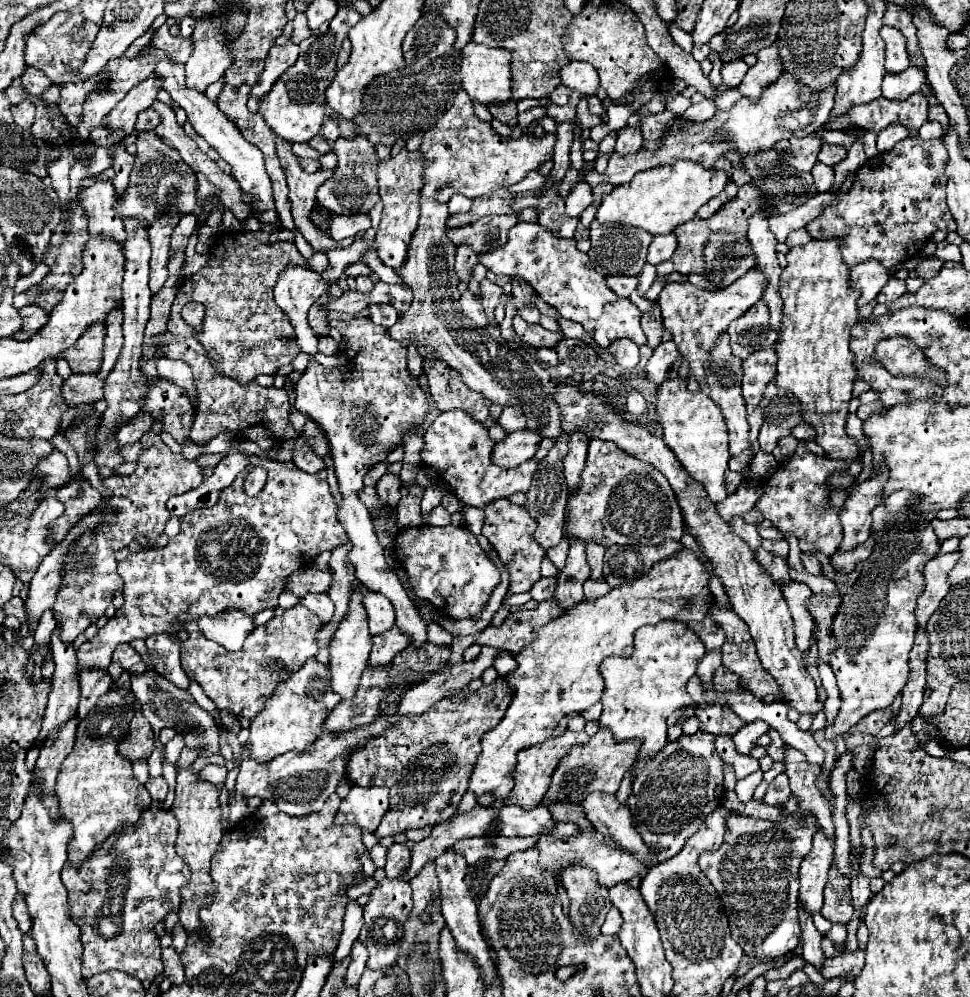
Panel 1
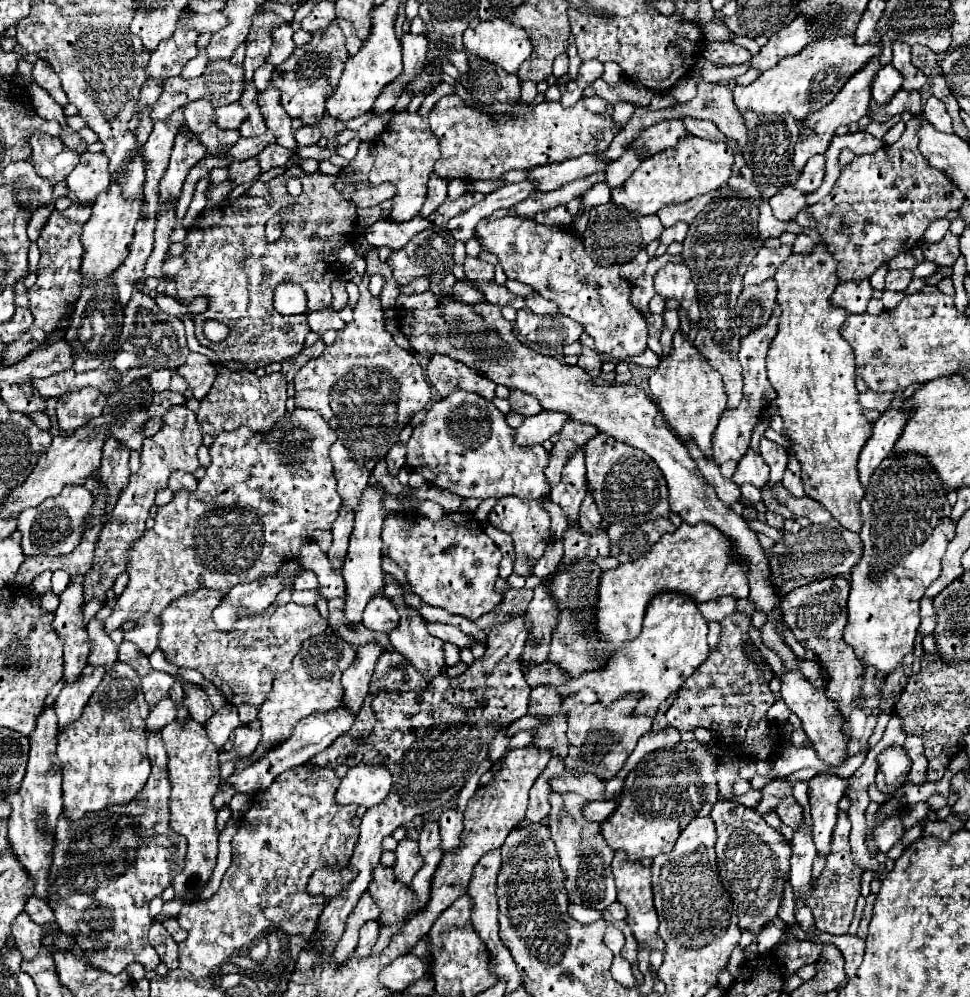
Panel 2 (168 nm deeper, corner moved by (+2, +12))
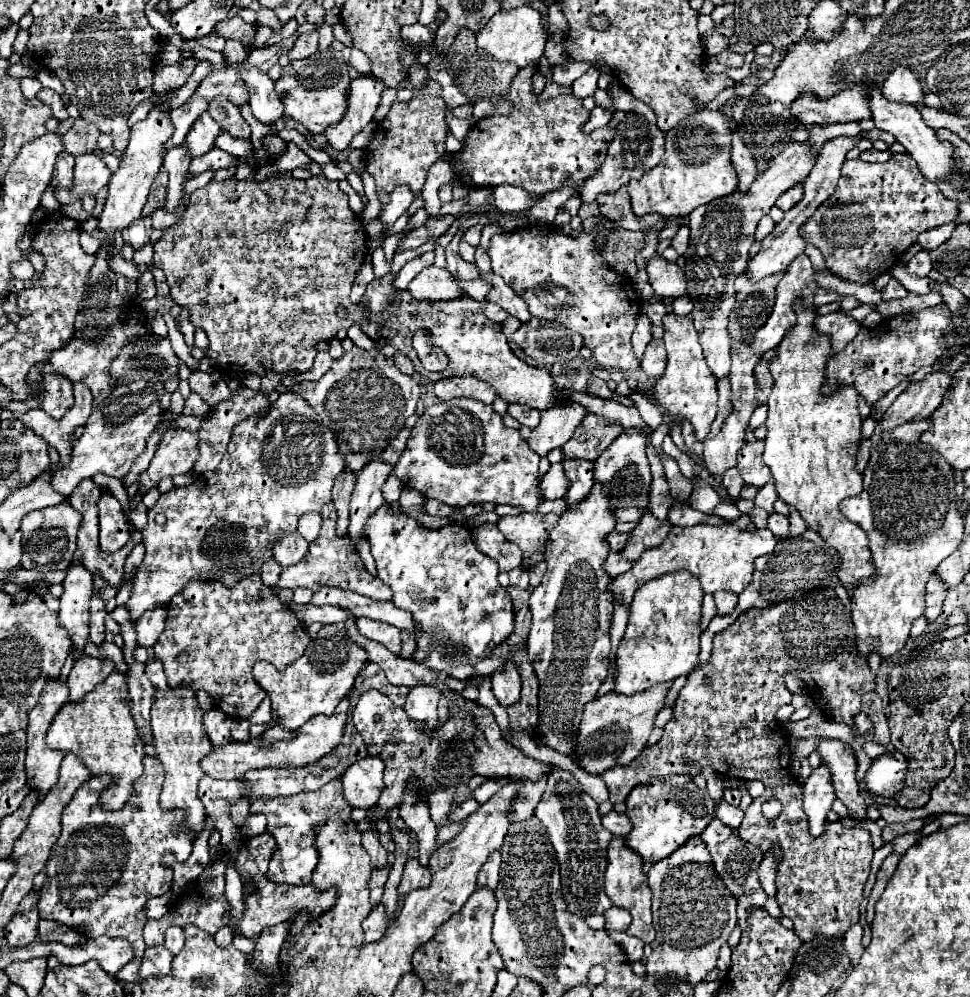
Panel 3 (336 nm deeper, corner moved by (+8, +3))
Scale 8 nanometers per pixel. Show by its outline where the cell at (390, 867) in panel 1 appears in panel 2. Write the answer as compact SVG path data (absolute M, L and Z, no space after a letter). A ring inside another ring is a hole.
M400 840L396 848L396 864L394 864L394 874L402 884L410 884L414 874L422 868L422 856L418 852L418 842L414 840Z

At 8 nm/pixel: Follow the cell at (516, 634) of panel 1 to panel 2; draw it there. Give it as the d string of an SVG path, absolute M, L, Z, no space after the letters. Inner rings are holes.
M516 616L488 632L488 650L484 658L474 660L462 676L446 678L442 674L442 678L434 678L434 686L420 692L380 690L374 694L370 706L376 714L376 724L364 744L364 762L386 766L394 782L386 800L366 810L362 818L360 840L350 858L350 866L358 868L358 876L338 898L328 900L316 926L320 934L316 942L318 950L330 954L344 934L346 918L358 898L368 890L372 866L380 862L382 838L414 816L440 814L444 808L454 808L456 794L488 756L488 746L498 728L526 716L530 686L520 666L526 634L524 616Z

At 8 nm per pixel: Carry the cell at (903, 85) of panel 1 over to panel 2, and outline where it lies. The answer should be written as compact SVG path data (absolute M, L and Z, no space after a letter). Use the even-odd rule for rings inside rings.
M884 66L876 72L874 80L872 80L872 100L878 104L884 104L890 100L890 96L894 96L898 92L898 88L902 86L902 74L898 74L898 70L894 70L892 66Z

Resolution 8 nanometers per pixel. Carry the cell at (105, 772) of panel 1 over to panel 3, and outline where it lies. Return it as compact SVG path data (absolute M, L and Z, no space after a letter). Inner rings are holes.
M114 671L80 701L68 701L54 717L46 733L46 743L64 755L74 753L92 777L108 775L110 785L100 793L100 807L122 809L134 793L134 781L144 769L144 741L140 739L130 715L126 677Z

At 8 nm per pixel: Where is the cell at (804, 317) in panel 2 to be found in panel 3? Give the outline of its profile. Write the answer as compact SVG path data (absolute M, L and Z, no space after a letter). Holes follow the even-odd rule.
M796 301L794 311L798 317L796 325L784 335L784 339L776 347L776 357L768 361L774 385L772 385L772 393L768 399L768 419L766 419L768 435L764 439L766 449L764 449L762 459L772 471L778 497L784 503L794 505L800 511L800 515L804 517L808 529L814 529L816 533L820 533L826 539L826 543L840 553L840 557L842 557L842 565L838 571L840 581L856 585L858 581L874 575L874 571L872 571L874 567L870 563L868 537L858 527L858 523L846 519L840 513L838 505L842 499L858 495L862 491L862 475L856 471L856 453L858 453L860 441L862 441L862 419L860 419L858 405L856 405L858 393L854 387L840 385L834 391L830 391L828 395L822 395L822 387L826 383L826 363L828 363L830 351L832 351L830 339L828 339L828 335L816 331L816 327L814 327L816 309L814 307L806 307L806 305L802 305L802 301Z

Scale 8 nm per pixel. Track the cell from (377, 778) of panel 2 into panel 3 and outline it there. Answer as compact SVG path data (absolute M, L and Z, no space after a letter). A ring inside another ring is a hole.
M366 757L350 765L342 775L344 799L348 801L348 805L366 811L374 807L384 789L382 773L384 761L380 757Z

